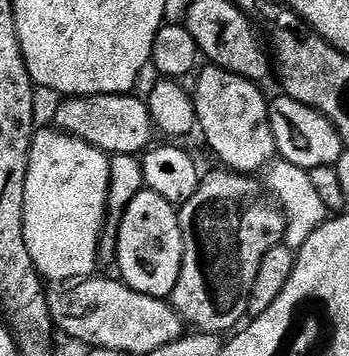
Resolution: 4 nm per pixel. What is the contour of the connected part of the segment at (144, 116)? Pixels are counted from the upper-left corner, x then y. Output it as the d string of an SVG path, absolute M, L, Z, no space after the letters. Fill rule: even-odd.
M128 93L126 95L81 95L78 97L67 97L62 100L63 103L55 111L55 123L54 126L58 128L64 135L72 135L74 139L80 139L85 141L89 145L93 145L99 151L104 151L109 157L139 157L143 152L148 150L152 146L153 140L151 138L157 135L157 128L153 120L151 120L151 111L148 109L146 102L141 98L138 99L138 94Z

